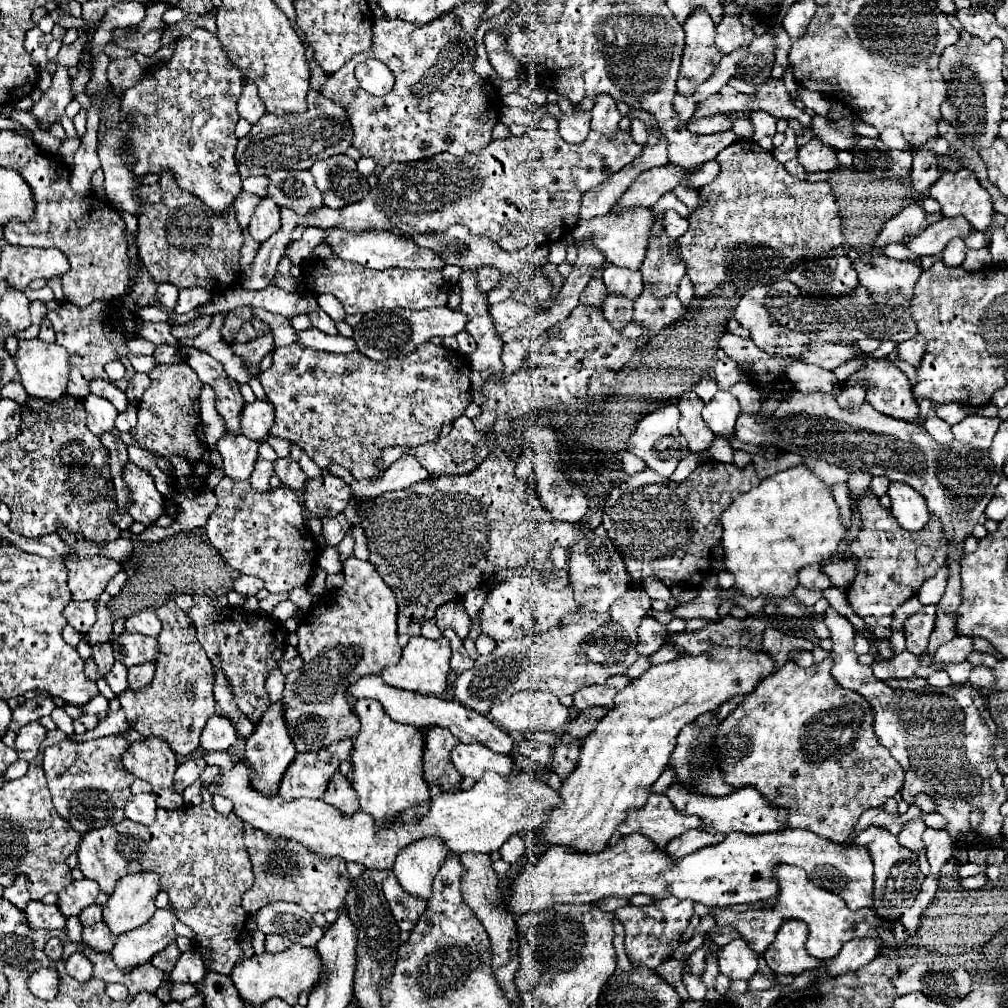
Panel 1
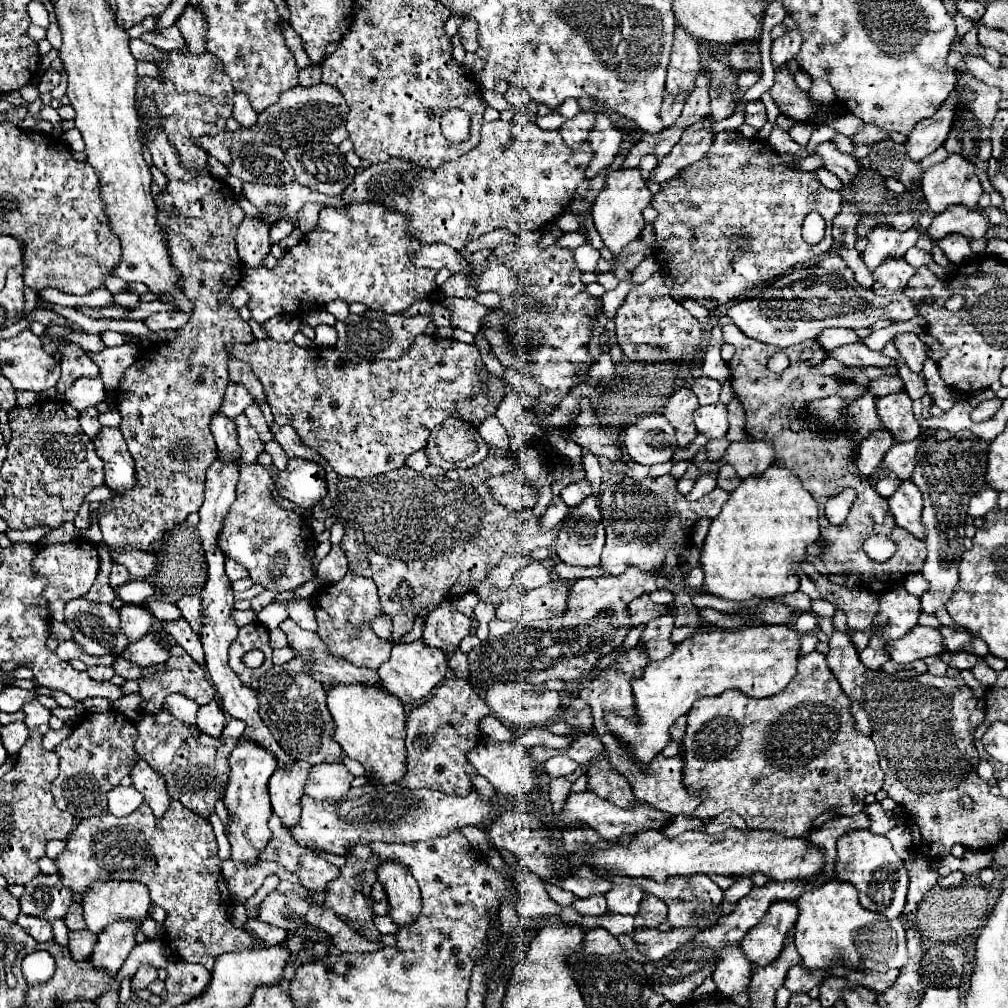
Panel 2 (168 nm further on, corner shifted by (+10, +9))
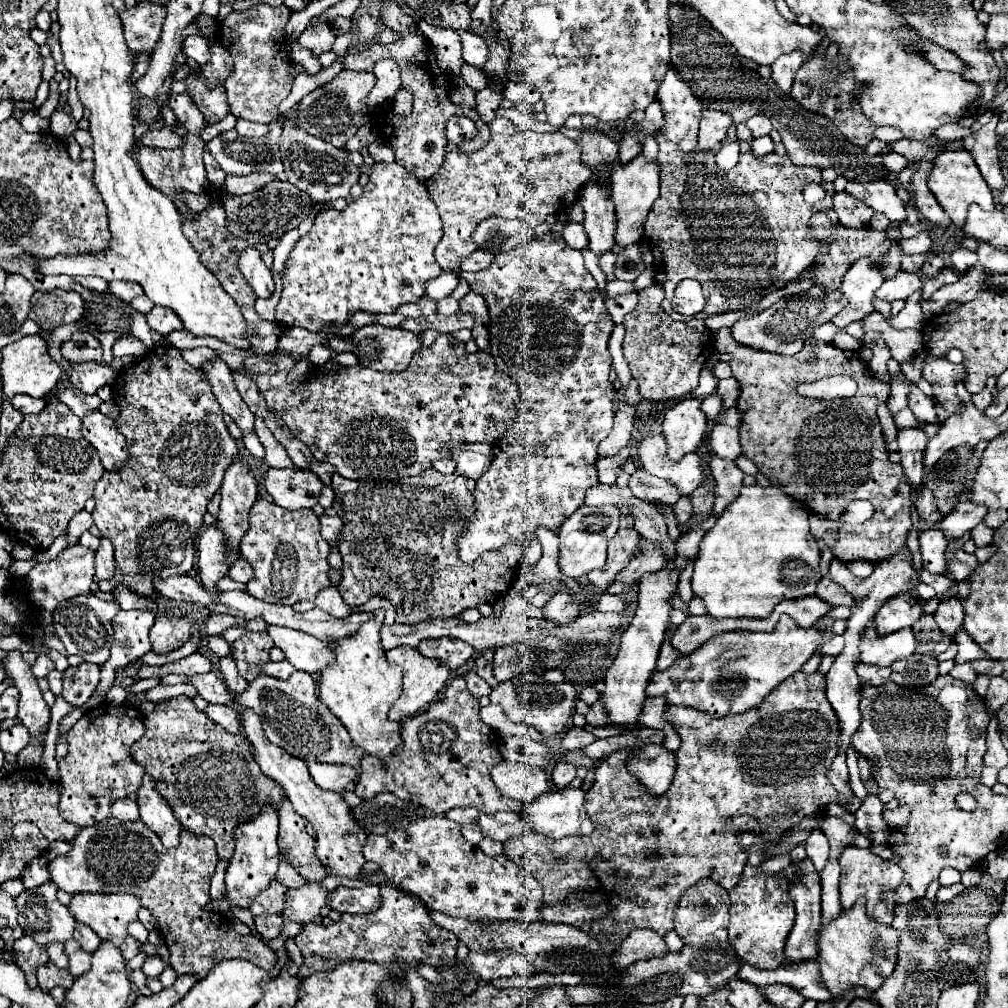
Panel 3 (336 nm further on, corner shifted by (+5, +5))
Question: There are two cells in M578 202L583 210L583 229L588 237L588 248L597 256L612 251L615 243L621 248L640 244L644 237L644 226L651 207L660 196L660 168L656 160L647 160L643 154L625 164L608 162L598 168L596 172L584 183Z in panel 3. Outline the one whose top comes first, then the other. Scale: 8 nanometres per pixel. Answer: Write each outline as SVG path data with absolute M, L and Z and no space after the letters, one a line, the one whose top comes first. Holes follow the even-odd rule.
M643 154L625 164L616 163L611 173L612 199L615 208L615 241L621 248L640 244L651 207L660 196L660 168L656 160L647 160Z
M617 162L598 168L584 183L578 202L583 210L583 229L588 237L588 248L597 256L612 251L615 245L616 218L612 199L611 173Z

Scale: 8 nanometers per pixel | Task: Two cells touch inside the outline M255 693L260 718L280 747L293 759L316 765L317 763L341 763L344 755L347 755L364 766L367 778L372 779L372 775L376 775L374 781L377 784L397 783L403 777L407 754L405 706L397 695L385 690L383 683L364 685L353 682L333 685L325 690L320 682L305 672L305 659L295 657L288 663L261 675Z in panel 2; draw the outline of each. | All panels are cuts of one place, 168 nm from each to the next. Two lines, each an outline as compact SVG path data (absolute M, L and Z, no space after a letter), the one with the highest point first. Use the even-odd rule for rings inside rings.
M295 657L268 670L260 676L255 693L260 718L290 757L310 765L343 761L343 750L334 741L336 725L326 705L327 690L305 672L305 659Z
M353 682L329 687L327 689L326 705L336 725L334 741L337 745L340 745L343 754L361 763L364 766L367 778L372 779L372 775L376 775L374 781L377 784L397 783L405 773L407 754L405 746L407 717L405 717L404 712L405 706L400 702L400 698L385 690L385 686L381 682L377 685Z

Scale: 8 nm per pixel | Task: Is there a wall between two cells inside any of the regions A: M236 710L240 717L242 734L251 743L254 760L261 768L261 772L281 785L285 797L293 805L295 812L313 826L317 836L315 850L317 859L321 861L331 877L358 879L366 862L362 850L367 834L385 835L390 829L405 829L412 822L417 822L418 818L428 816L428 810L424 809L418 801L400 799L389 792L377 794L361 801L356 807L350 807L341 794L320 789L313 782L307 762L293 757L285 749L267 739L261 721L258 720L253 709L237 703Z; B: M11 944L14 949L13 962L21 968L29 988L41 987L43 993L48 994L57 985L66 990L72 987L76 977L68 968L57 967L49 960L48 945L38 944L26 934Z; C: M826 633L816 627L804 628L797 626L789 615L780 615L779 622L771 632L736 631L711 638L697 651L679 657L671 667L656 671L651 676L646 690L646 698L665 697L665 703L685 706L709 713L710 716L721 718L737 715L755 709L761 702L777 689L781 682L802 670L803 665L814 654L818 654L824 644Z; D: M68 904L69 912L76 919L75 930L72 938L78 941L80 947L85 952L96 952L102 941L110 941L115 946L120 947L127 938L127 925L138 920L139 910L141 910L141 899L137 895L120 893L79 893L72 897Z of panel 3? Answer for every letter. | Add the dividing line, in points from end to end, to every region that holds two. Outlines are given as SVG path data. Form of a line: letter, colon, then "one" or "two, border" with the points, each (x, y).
A: two, border (350, 807), (351, 816), (367, 833)
B: two, border (49, 961), (41, 964), (35, 970), (35, 977), (39, 986)
C: one
D: two, border (76, 922), (80, 921), (86, 924), (102, 940)

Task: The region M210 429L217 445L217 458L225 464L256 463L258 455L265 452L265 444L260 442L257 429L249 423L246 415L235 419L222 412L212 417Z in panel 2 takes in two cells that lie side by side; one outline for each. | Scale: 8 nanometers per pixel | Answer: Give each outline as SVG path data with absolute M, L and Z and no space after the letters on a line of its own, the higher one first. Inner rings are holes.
M222 412L212 417L210 429L217 445L217 458L225 464L241 465L241 447L237 441L234 419Z
M237 415L234 419L237 441L241 447L241 464L256 463L258 455L265 452L265 444L260 442L257 429L249 423L246 415Z

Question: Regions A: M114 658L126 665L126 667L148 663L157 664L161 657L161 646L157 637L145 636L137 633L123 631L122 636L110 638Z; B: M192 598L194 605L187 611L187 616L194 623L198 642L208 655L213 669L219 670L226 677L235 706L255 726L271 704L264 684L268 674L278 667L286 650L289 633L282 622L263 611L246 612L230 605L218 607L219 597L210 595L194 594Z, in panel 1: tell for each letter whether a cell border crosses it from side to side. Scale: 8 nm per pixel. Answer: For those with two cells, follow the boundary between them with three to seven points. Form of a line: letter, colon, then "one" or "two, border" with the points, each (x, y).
A: one
B: one

